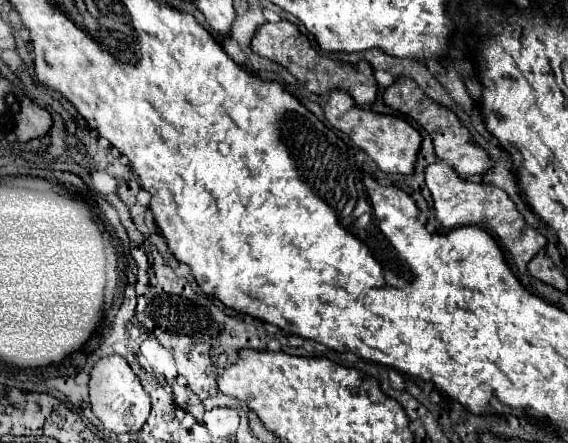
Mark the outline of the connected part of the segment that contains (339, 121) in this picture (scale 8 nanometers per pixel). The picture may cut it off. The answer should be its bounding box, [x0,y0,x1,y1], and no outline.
[323,90,421,174]

